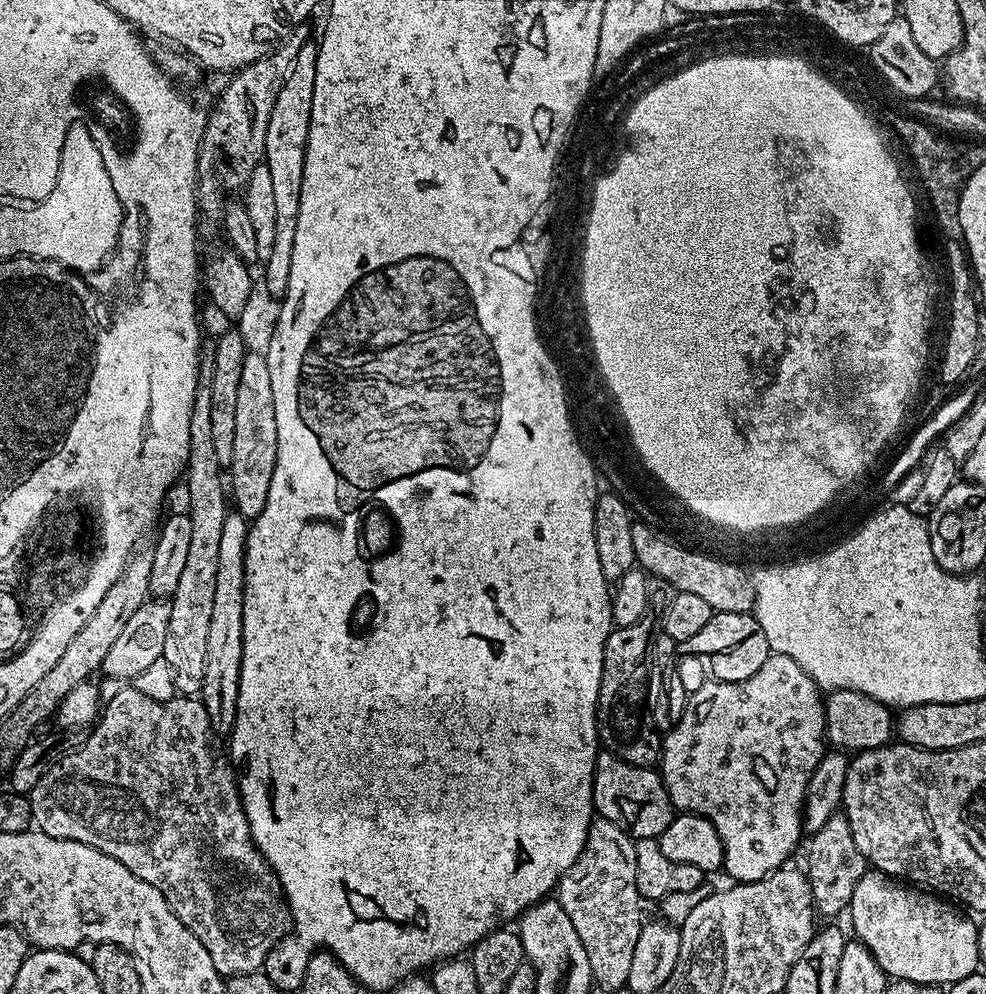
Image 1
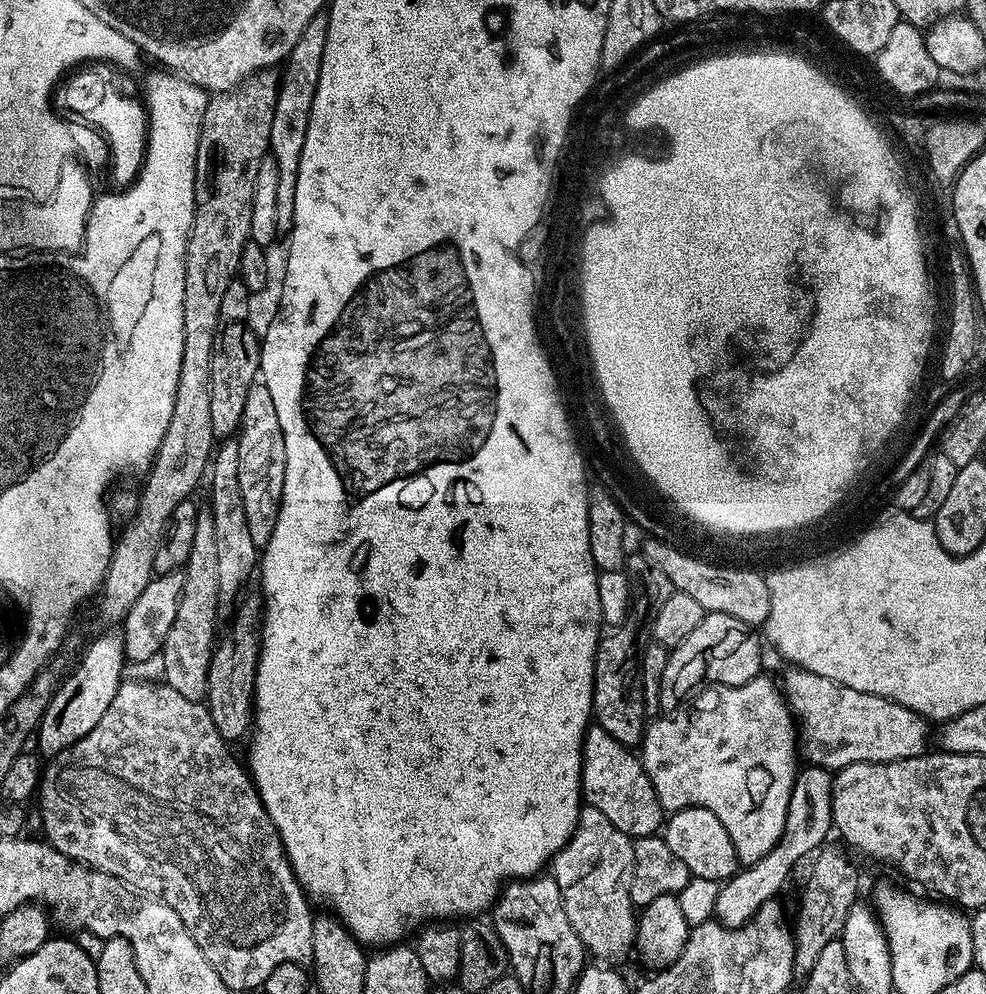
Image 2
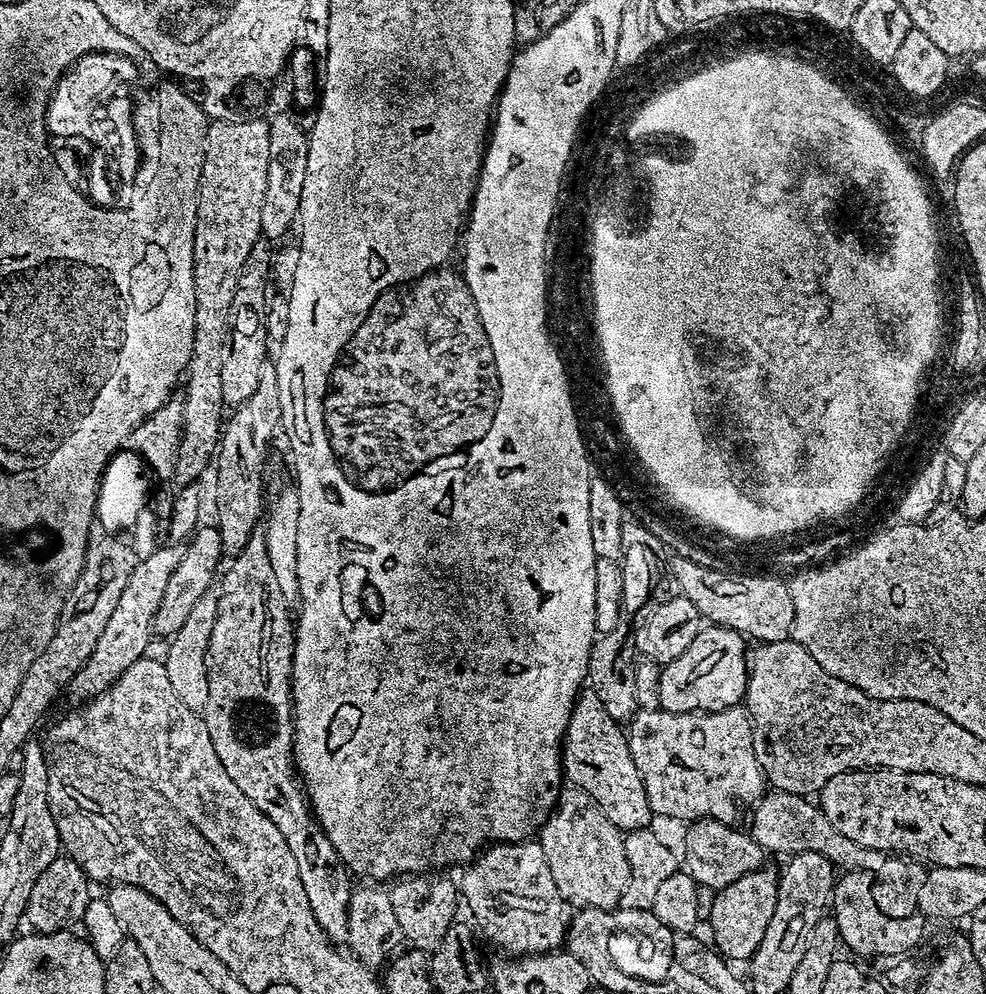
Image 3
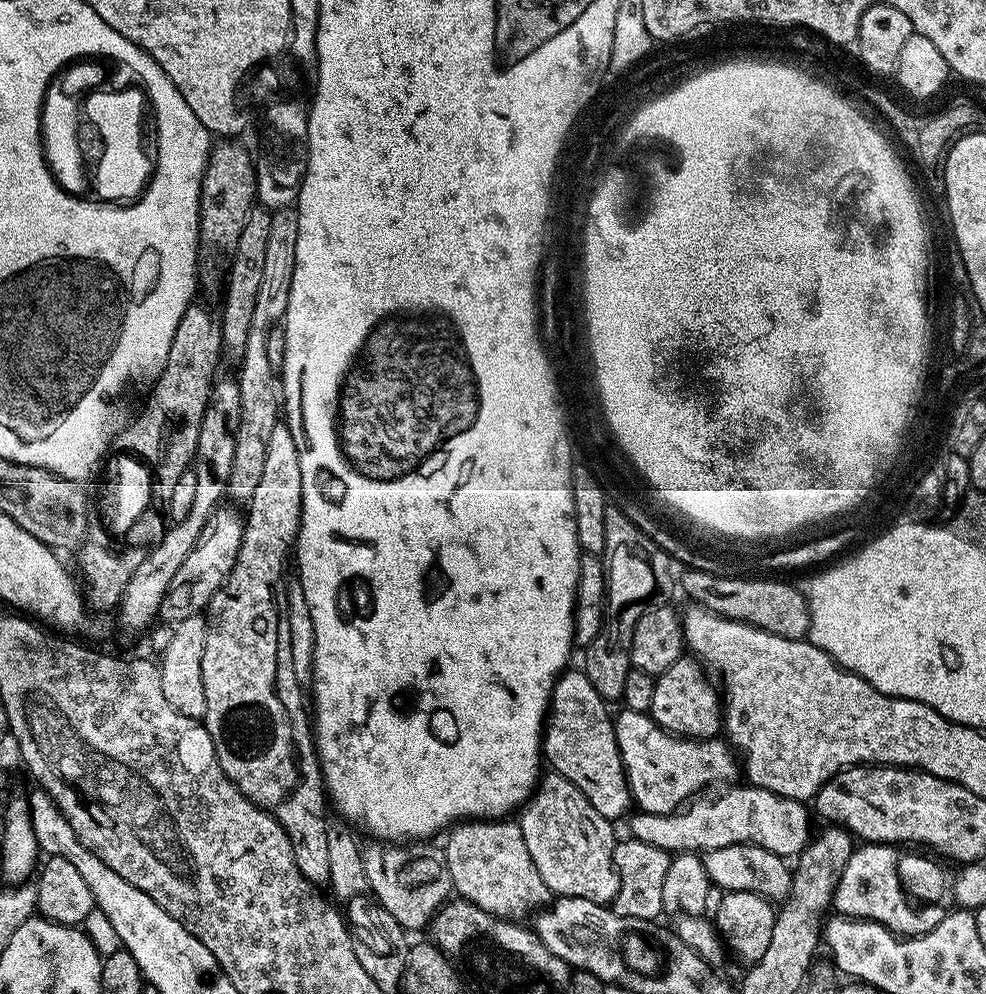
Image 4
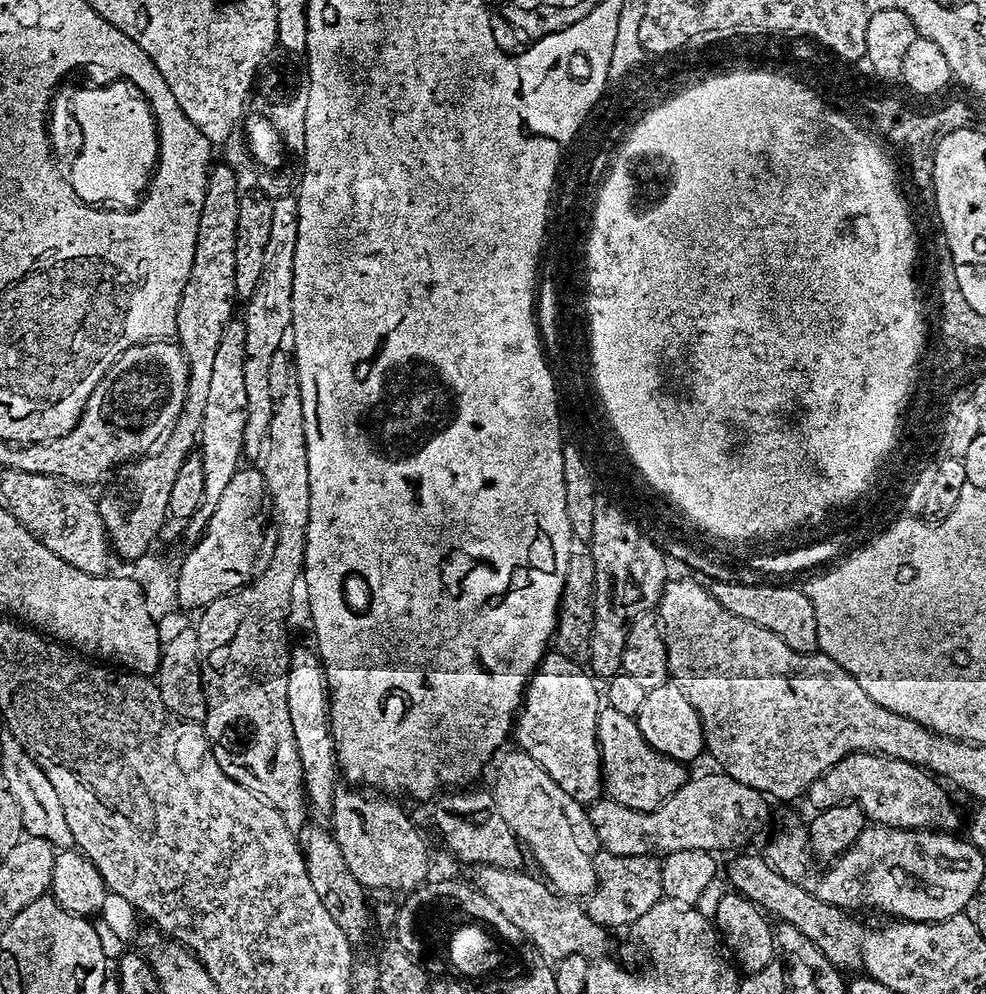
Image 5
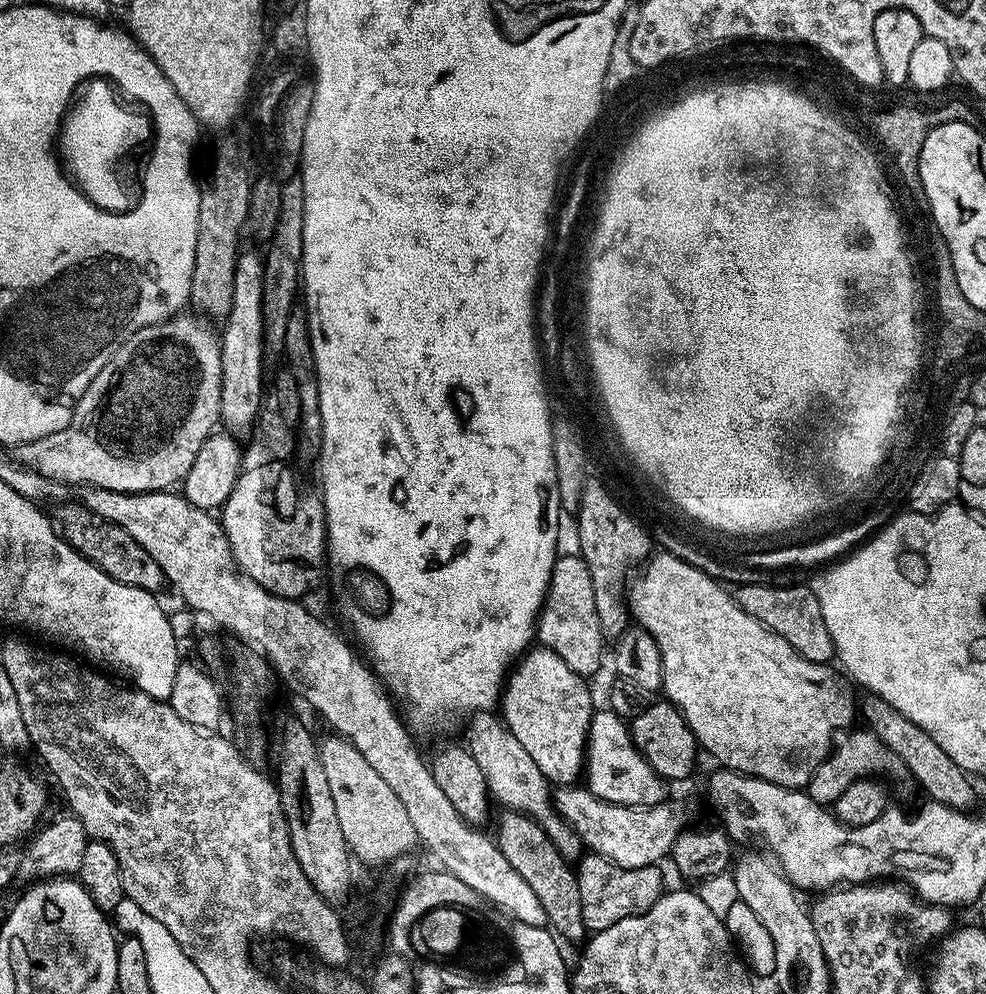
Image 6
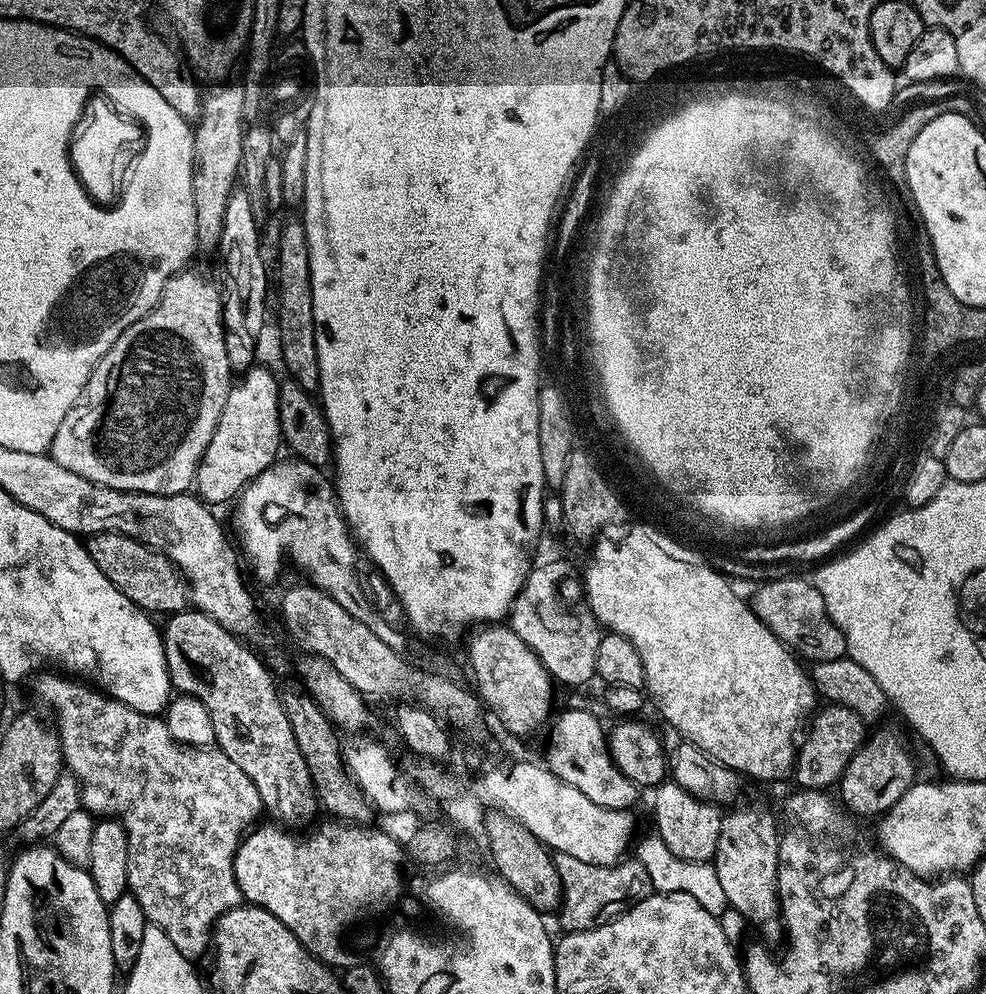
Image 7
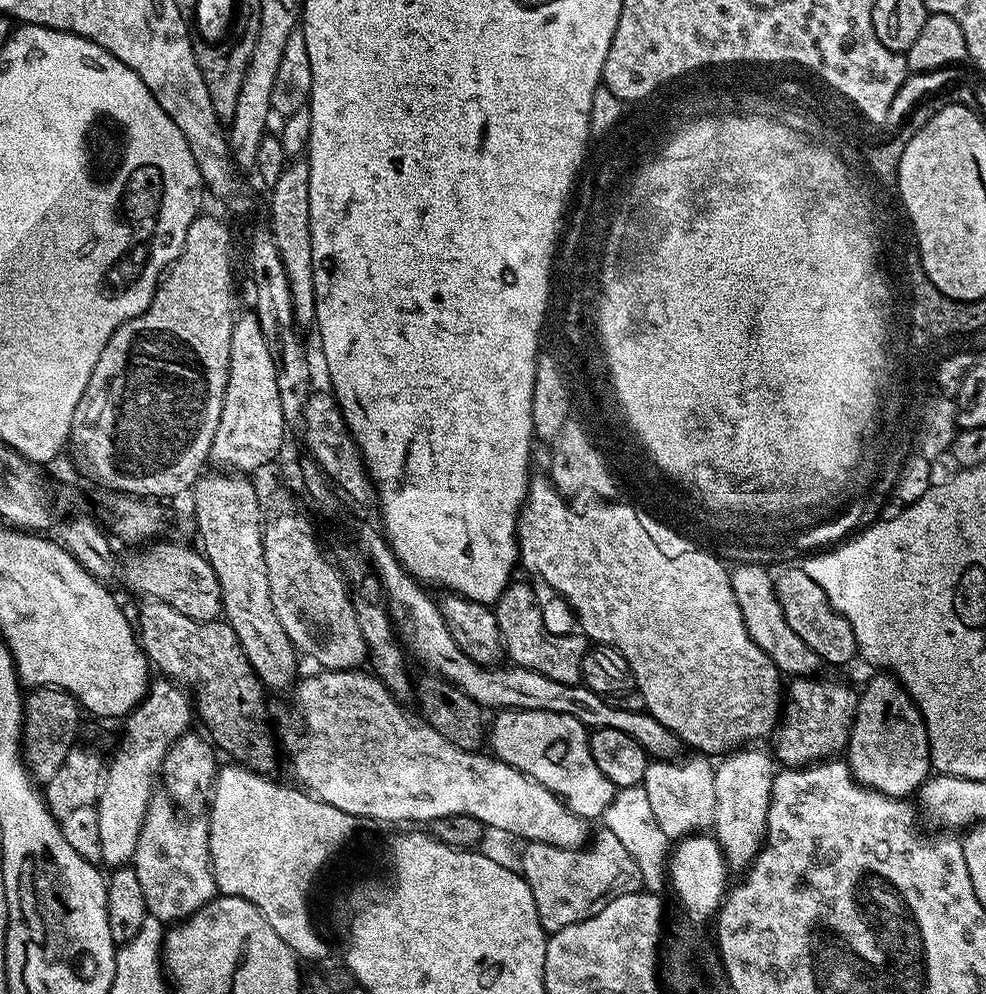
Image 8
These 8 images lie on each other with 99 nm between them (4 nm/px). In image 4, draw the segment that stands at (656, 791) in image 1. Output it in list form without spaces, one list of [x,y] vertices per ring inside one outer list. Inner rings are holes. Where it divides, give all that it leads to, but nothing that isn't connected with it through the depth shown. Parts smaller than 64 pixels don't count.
[[[565,671],[552,687],[542,733],[542,756],[547,763],[548,760],[552,763],[551,771],[574,782],[574,786],[586,794],[590,806],[594,806],[598,814],[616,822],[634,804],[618,750],[616,725],[610,712],[608,716],[609,705],[596,693],[594,686],[590,686],[590,678],[586,678],[583,671],[572,671]]]

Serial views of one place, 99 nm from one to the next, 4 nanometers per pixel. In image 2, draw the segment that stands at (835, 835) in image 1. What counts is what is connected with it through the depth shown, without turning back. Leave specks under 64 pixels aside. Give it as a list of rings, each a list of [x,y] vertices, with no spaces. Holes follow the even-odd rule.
[[[824,846],[815,853],[812,869],[808,872],[808,882],[804,886],[804,897],[800,900],[800,913],[794,916],[794,939],[796,953],[792,959],[795,971],[806,974],[814,966],[818,954],[831,940],[837,939],[844,929],[846,914],[858,903],[860,892],[860,872],[856,864],[843,852],[845,849]]]

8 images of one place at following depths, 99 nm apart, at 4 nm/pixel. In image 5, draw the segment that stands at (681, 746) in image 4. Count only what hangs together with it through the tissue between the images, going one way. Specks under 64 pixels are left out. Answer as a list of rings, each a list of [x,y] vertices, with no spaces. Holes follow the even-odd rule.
[[[607,706],[601,707],[596,737],[600,742],[600,762],[607,795],[622,806],[653,812],[684,785],[685,765],[663,756],[661,752],[655,752],[646,738],[642,738],[640,725],[633,717],[618,714],[618,710]]]

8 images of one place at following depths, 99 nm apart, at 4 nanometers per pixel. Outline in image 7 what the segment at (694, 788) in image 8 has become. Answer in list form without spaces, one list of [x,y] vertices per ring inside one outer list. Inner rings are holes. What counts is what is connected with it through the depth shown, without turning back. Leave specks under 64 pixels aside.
[[[665,782],[651,793],[652,812],[656,815],[655,831],[670,848],[670,853],[686,862],[706,863],[715,857],[718,850],[718,830],[721,809],[715,803],[699,800],[671,782]]]

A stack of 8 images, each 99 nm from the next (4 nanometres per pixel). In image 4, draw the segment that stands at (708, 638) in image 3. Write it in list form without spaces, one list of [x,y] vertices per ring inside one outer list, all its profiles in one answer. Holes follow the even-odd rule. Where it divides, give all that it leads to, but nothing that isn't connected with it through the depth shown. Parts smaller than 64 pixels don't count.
[[[681,658],[674,662],[670,670],[655,677],[653,684],[656,685],[650,688],[650,715],[659,728],[664,728],[674,736],[686,736],[689,740],[711,740],[721,731],[721,693],[691,659]]]

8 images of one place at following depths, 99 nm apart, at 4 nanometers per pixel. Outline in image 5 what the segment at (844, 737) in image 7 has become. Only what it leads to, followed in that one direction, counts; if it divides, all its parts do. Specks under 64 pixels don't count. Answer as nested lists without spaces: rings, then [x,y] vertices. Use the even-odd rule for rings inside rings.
[[[852,752],[810,785],[806,800],[816,810],[839,804],[859,804],[865,817],[876,826],[955,833],[960,824],[960,812],[947,791],[949,789],[937,777],[916,764],[870,752]]]

